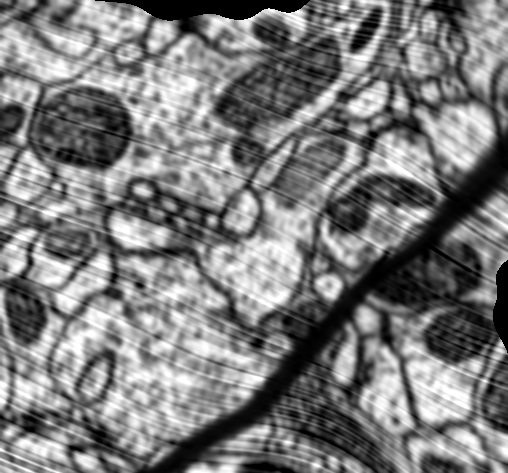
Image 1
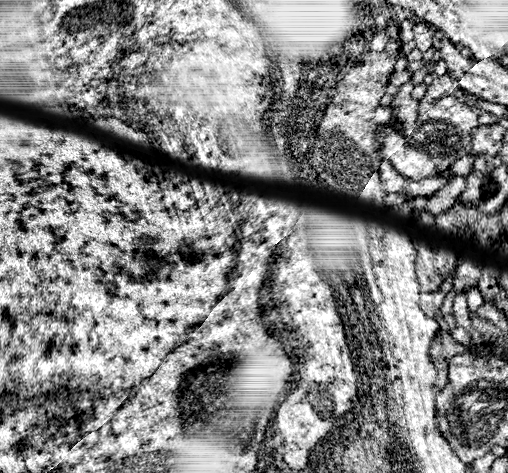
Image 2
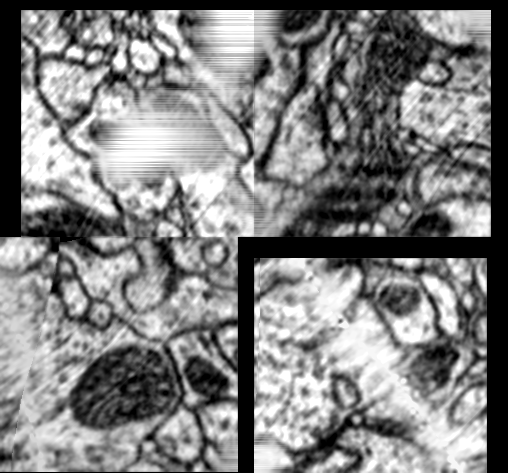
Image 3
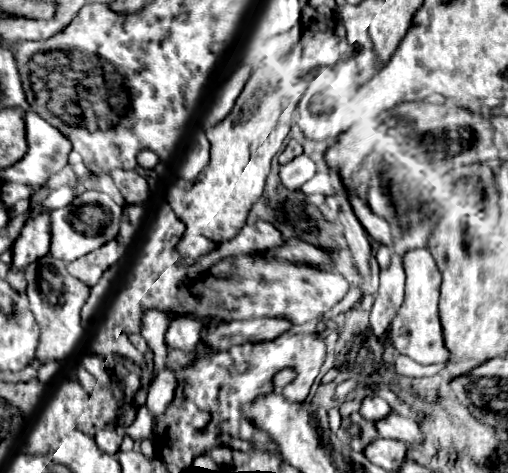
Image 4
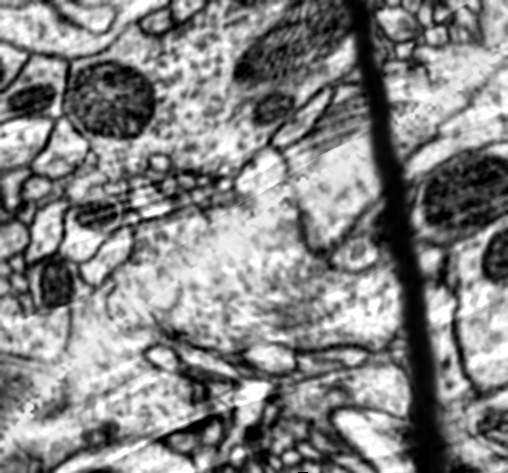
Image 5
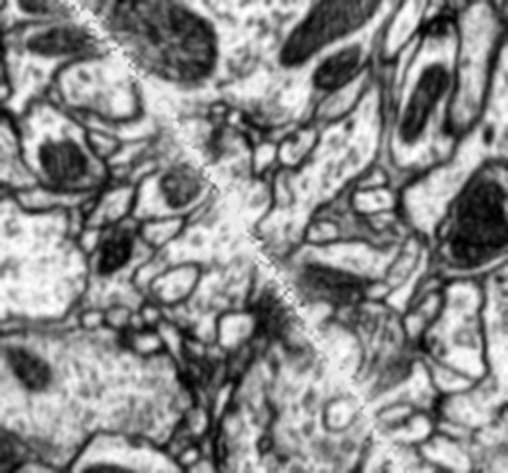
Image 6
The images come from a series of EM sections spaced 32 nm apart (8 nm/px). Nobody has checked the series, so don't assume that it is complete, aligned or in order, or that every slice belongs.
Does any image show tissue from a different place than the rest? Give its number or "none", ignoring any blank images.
2

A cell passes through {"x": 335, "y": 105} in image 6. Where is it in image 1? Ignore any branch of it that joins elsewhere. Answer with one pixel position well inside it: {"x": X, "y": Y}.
{"x": 266, "y": 175}

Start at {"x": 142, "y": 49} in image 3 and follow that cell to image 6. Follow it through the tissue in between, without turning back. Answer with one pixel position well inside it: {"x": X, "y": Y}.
{"x": 405, "y": 23}

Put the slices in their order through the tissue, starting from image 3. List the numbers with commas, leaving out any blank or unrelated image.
3, 1, 5, 4, 6

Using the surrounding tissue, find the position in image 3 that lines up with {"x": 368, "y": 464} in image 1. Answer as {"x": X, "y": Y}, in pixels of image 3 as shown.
{"x": 326, "y": 228}

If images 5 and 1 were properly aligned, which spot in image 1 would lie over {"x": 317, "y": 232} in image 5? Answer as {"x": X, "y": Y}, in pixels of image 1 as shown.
{"x": 240, "y": 319}

